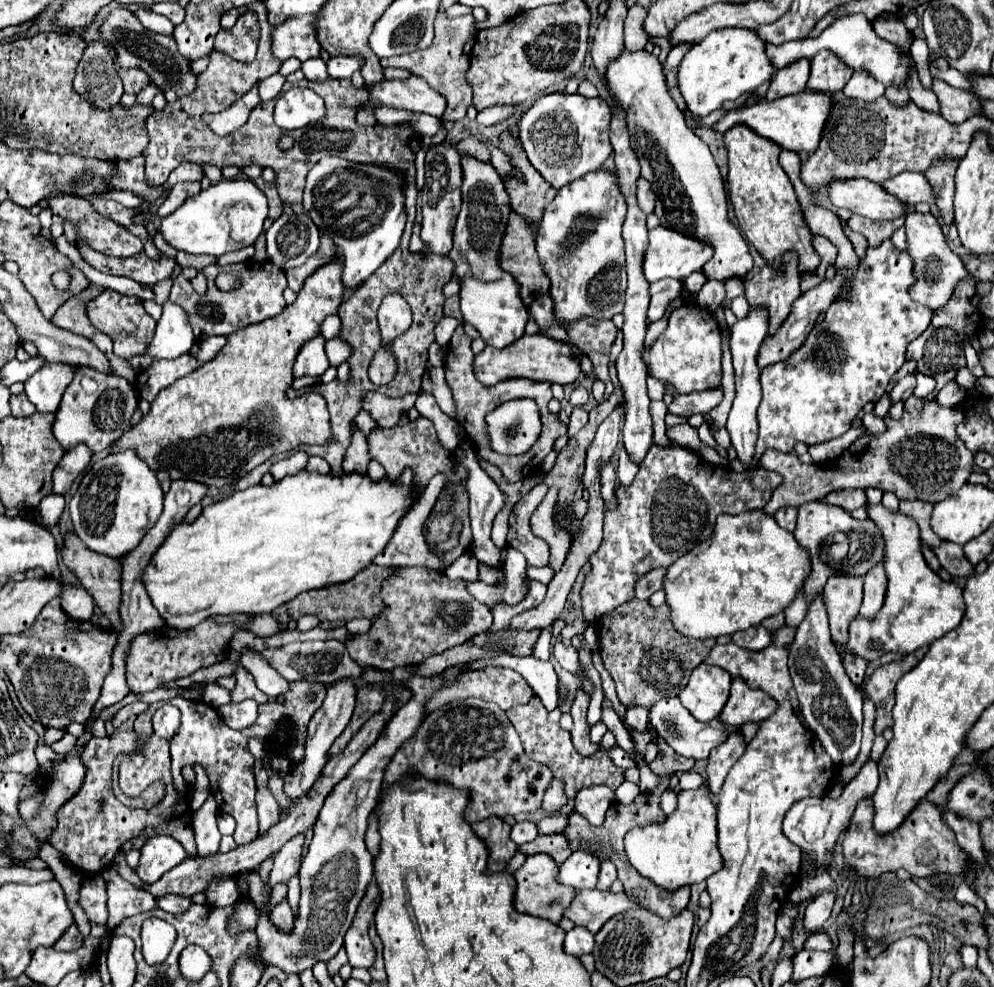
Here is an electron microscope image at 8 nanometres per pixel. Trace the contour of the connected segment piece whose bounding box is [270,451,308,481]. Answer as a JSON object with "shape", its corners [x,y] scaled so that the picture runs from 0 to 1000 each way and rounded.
{"shape":[[[300,457],[300,459],[296,459],[296,461],[292,461],[292,463],[284,465],[284,467],[278,467],[278,469],[272,473],[272,481],[274,481],[278,487],[282,487],[282,485],[286,485],[286,483],[290,483],[290,481],[296,481],[296,479],[304,477],[304,475],[308,473],[308,467],[310,467],[310,461],[304,459],[304,457]]]}

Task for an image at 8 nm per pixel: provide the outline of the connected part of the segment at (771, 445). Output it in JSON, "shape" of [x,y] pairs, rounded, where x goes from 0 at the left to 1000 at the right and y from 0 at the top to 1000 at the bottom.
{"shape":[[[895,242],[887,244],[883,250],[873,250],[871,260],[865,264],[863,275],[857,283],[857,293],[845,301],[831,315],[831,323],[821,327],[821,333],[813,339],[813,345],[797,358],[793,366],[785,370],[773,370],[767,374],[767,408],[763,412],[763,451],[759,457],[757,471],[763,471],[771,455],[783,455],[795,459],[801,449],[821,451],[845,443],[863,422],[871,408],[881,408],[897,380],[909,370],[909,358],[915,345],[932,335],[938,323],[938,313],[915,303],[913,293],[922,287],[920,266],[911,254],[903,254]]]}

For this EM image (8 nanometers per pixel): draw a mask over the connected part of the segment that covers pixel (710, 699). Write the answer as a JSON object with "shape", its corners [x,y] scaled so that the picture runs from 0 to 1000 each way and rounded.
{"shape":[[[706,672],[684,702],[684,710],[702,730],[716,730],[732,710],[734,690],[736,686],[728,678]]]}

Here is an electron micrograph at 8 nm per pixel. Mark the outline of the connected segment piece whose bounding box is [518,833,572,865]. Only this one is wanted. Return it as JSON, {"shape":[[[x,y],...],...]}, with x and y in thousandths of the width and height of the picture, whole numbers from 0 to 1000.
{"shape":[[[563,844],[559,846],[545,846],[545,848],[539,848],[537,852],[533,854],[527,854],[521,858],[523,864],[527,864],[529,868],[531,866],[539,866],[539,864],[549,864],[553,866],[561,876],[573,868],[573,860],[571,860],[571,852],[567,852],[567,848]]]}

